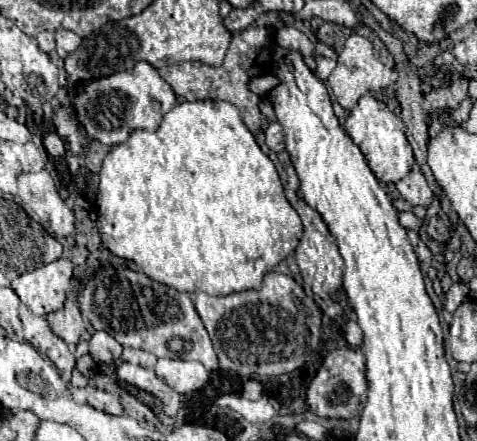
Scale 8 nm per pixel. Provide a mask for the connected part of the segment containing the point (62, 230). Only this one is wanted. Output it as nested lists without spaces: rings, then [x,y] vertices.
[[[46,171],[18,175],[18,193],[21,206],[28,216],[40,222],[47,219],[50,231],[56,237],[74,235],[74,213],[60,199],[54,179]]]

